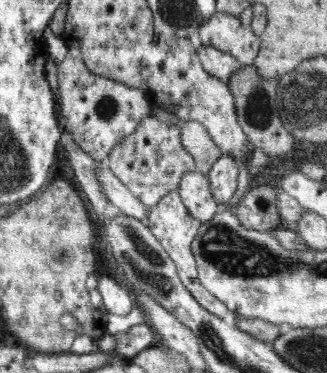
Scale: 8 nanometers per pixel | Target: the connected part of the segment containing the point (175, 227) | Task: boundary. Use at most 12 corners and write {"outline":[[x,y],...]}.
{"outline":[[176,191],[148,206],[145,222],[204,310],[228,307],[197,277],[192,242],[202,222]]}

